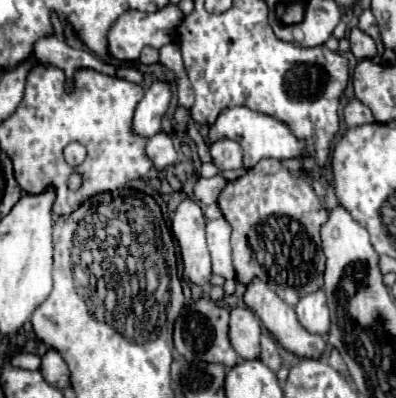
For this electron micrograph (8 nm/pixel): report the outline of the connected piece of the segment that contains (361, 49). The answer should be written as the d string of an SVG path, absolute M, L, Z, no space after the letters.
M358 27L350 29L350 51L354 53L356 59L370 59L376 55L376 43L370 35L360 31Z

